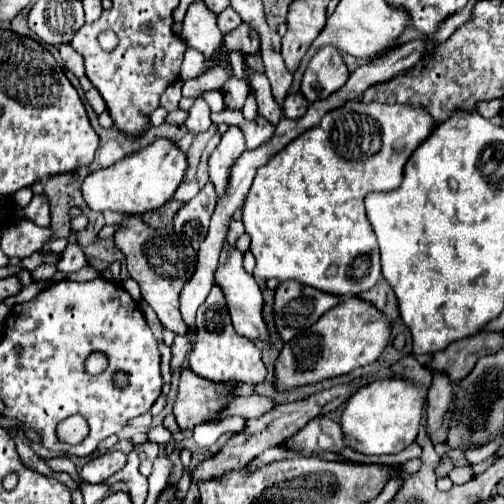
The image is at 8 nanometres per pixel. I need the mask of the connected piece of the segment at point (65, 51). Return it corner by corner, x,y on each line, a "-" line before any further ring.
61,44
59,46
59,54
63,58
63,64
67,70
71,70
77,78
81,78
85,74
85,66
83,66
83,56
71,46
71,44

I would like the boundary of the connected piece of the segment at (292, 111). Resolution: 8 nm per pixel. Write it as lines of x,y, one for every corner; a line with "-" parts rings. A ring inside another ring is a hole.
289,94
283,102
283,116
297,120
307,112
307,106
309,102
303,98
303,94

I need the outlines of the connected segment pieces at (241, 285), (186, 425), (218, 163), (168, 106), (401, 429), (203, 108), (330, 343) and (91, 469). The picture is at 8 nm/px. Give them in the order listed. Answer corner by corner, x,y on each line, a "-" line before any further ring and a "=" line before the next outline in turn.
229,244
223,246
221,258
219,258
219,268
217,268
217,274
215,274
215,282
225,292
229,314
231,314
235,330
241,332
243,336
247,336
249,340
269,342
269,328
267,328
267,324
263,320
263,294
261,294
261,288
257,286
255,278
245,272
245,268
243,268
243,254
239,250
231,248
=
191,368
181,370
173,414
183,434
189,438
197,424
215,422
219,412
235,400
235,386
237,384
213,384
211,380
197,376
=
231,126
223,134
219,146
213,150
213,154
209,158
209,176
211,176
211,182
215,184
219,196
225,192
227,182
229,182
229,170
231,170
233,162
243,154
243,150
245,150
243,132
235,126
=
177,80
177,82
173,82
167,90
165,90
165,94
161,96
161,106
167,110
167,112
171,112
171,110
175,110
177,108
177,104
179,104
179,100
181,100
181,82
=
379,378
359,388
347,402
341,428
349,448
361,454
397,454
415,442
423,406
427,402
427,388
403,378
=
197,98
195,104
191,106
189,110
189,116
185,120
185,126
189,130
195,130
195,132
201,132
201,130
207,130
211,126
211,118
209,118
211,110
209,110
209,104
203,100
203,98
=
353,296
325,312
311,328
289,340
275,362
277,390
291,390
351,372
357,366
373,364
391,338
391,322
379,316
373,304
=
111,450
111,452
105,452
103,456
95,456
93,460
85,462
85,466
81,468
81,476
91,482
91,484
97,484
97,482
103,482
107,480
111,474
119,472
127,462
127,456
123,452
117,452
117,450

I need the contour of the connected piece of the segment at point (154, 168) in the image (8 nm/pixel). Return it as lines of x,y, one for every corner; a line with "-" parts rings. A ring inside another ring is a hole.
157,138
153,144
117,160
109,168
101,168
85,178
81,184
83,198
95,212
115,210
123,214
145,214
161,208
169,202
183,182
183,174
187,170
187,156
179,150
175,142
169,138

